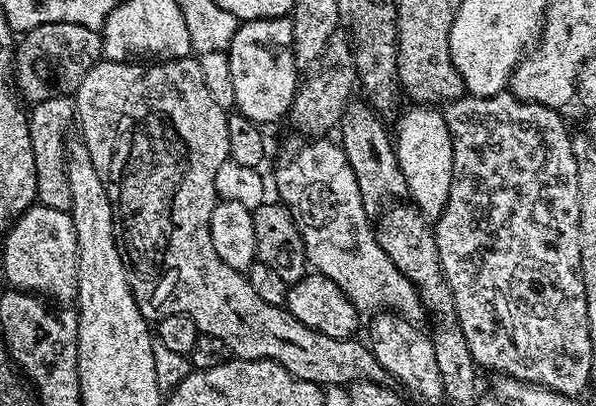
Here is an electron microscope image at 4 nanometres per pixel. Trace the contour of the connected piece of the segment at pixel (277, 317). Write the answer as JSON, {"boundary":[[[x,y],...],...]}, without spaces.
{"boundary":[[[105,58],[98,61],[84,74],[84,82],[80,82],[78,91],[73,97],[76,109],[77,121],[82,121],[81,143],[86,145],[88,154],[92,158],[92,166],[96,166],[96,174],[100,182],[104,182],[104,190],[108,194],[108,202],[112,202],[112,214],[114,215],[114,227],[118,237],[118,249],[122,251],[122,261],[127,269],[134,269],[146,264],[170,264],[170,276],[166,276],[166,284],[162,284],[162,300],[154,300],[158,308],[166,308],[166,313],[171,316],[174,308],[182,308],[185,316],[190,316],[192,322],[202,332],[210,332],[216,338],[221,338],[223,342],[228,342],[231,353],[240,360],[274,360],[284,370],[291,372],[296,378],[307,380],[319,386],[349,386],[358,380],[371,380],[377,384],[383,383],[387,379],[387,373],[382,368],[380,362],[373,356],[373,350],[365,343],[361,344],[358,338],[348,340],[337,340],[328,338],[328,334],[320,334],[304,322],[292,318],[292,314],[287,312],[285,307],[277,308],[268,302],[264,302],[257,296],[256,290],[246,281],[245,275],[220,258],[216,254],[216,246],[212,246],[212,234],[210,233],[210,223],[212,222],[212,210],[218,203],[220,197],[216,190],[216,170],[228,159],[228,115],[227,109],[216,106],[216,101],[212,99],[212,94],[208,91],[208,86],[204,86],[204,73],[201,72],[197,59],[187,58],[185,60],[167,60],[165,62],[123,62],[120,60],[107,60]]]}

